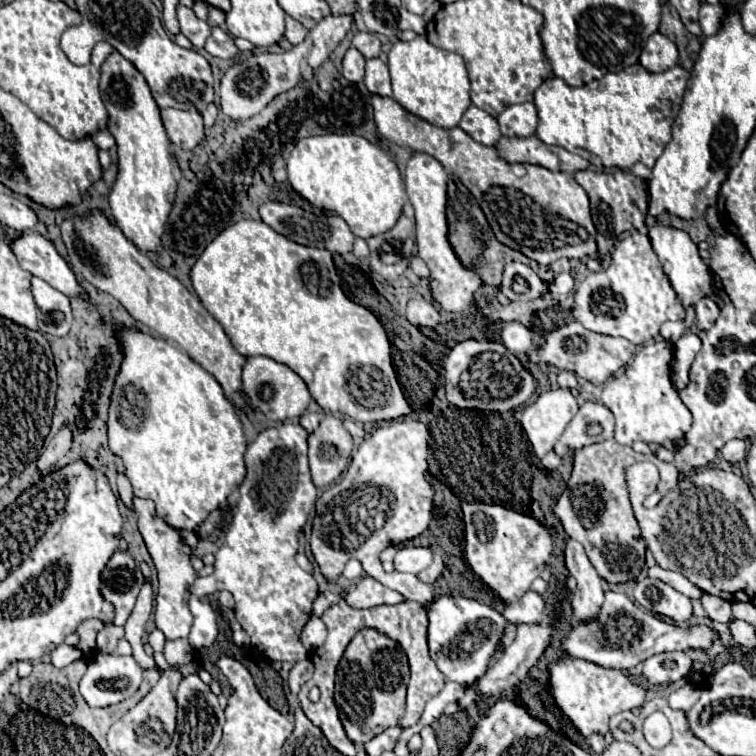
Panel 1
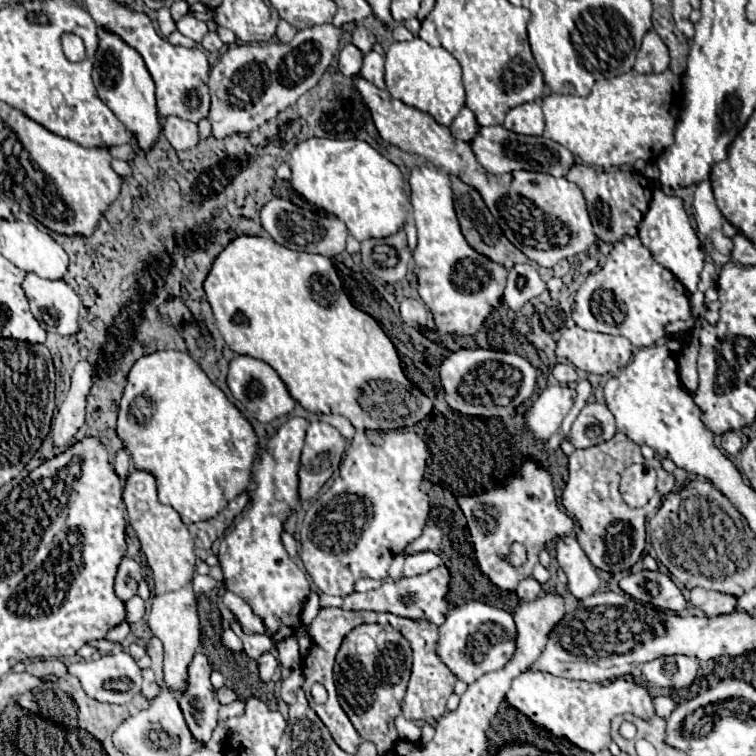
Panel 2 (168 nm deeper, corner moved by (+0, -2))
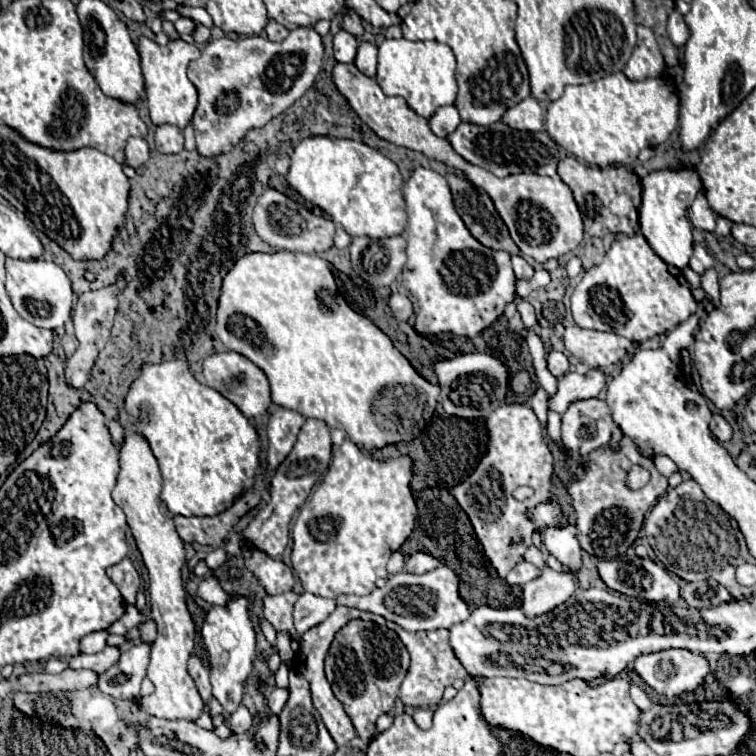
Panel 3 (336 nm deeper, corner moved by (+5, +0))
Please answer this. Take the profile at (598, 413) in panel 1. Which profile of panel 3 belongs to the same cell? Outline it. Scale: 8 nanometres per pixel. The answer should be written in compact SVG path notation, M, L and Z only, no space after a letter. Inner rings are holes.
M589 398L573 402L561 414L561 440L569 454L589 454L605 446L615 428L605 400Z

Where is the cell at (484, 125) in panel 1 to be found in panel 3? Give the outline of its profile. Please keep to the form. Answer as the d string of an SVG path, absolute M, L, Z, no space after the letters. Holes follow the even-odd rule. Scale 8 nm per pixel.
M441 106L429 118L429 128L439 138L445 138L447 134L451 134L459 124L461 124L461 118L459 118L459 112L455 106Z

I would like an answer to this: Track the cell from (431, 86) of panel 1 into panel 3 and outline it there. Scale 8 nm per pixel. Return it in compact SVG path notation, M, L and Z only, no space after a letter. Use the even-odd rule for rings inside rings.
M385 40L379 46L377 82L387 96L405 98L407 106L423 118L429 118L439 106L455 102L457 82L455 82L455 56L447 44L435 40Z

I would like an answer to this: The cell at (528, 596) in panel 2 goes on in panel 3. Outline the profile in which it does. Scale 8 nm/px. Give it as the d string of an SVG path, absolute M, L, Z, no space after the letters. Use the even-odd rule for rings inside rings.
M521 560L521 564L517 564L509 574L507 574L507 582L511 584L511 586L523 586L523 584L527 584L529 580L533 580L533 578L537 578L539 576L539 568L535 566L535 564L531 564L531 562L527 562L527 560Z

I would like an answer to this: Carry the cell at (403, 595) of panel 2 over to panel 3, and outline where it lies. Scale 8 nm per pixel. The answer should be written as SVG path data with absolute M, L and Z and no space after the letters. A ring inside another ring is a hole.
M439 566L421 576L399 572L395 576L389 576L383 588L375 588L367 596L347 596L347 594L337 596L337 604L369 610L391 622L397 622L407 632L421 632L421 630L429 632L437 628L451 628L453 624L459 624L461 620L469 618L469 608L465 600L459 596L457 588L459 588L459 578L455 576L455 572L447 566Z

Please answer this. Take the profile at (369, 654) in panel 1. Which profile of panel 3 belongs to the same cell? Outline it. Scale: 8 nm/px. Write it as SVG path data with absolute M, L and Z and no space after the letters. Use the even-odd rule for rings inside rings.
M351 620L337 632L325 658L325 674L335 698L343 704L361 740L369 742L375 736L375 720L389 712L395 704L397 690L407 674L409 654L399 636L387 626L375 622ZM371 662L369 670L363 670Z

